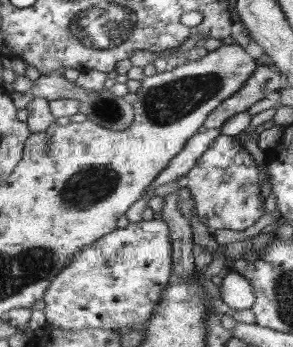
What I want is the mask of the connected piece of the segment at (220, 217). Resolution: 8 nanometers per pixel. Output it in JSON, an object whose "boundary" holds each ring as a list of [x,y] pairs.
{"boundary":[[[220,134],[198,163],[185,175],[186,188],[195,202],[196,214],[211,231],[232,229],[242,231],[265,214],[258,183],[259,170],[240,137]]]}

